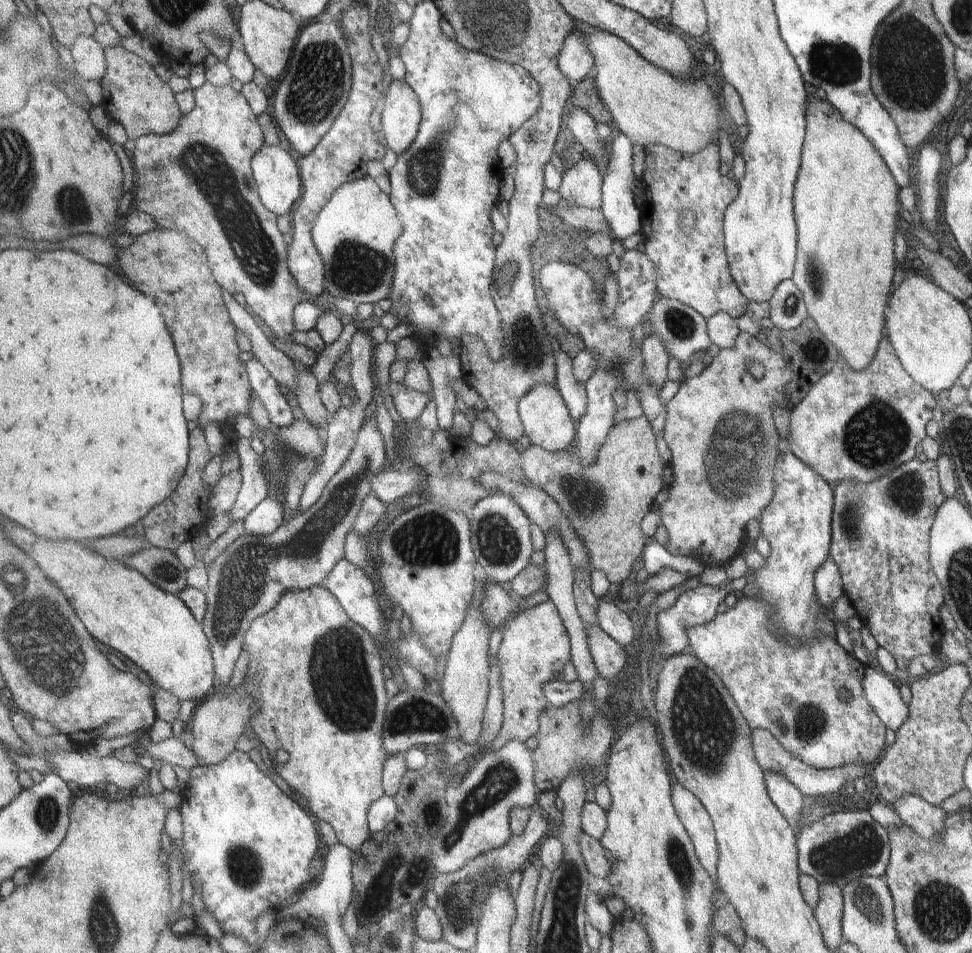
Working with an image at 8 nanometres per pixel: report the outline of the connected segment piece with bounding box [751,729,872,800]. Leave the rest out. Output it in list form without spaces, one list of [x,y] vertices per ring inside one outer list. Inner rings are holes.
[[[751,729],[755,757],[757,758],[760,768],[764,773],[778,773],[789,780],[807,799],[815,799],[818,796],[830,796],[830,794],[838,793],[844,787],[844,783],[848,780],[855,780],[864,773],[870,771],[870,765],[846,765],[835,769],[817,769],[799,758],[792,756],[781,744],[772,736],[771,732],[764,729]]]

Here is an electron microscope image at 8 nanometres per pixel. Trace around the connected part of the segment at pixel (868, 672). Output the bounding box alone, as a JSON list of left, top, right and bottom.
[863,665,909,732]

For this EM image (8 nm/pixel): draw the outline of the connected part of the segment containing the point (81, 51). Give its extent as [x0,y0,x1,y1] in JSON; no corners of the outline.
[72,35,109,82]

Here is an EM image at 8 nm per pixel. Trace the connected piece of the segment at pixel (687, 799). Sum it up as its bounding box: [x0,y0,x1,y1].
[673,777,719,878]

